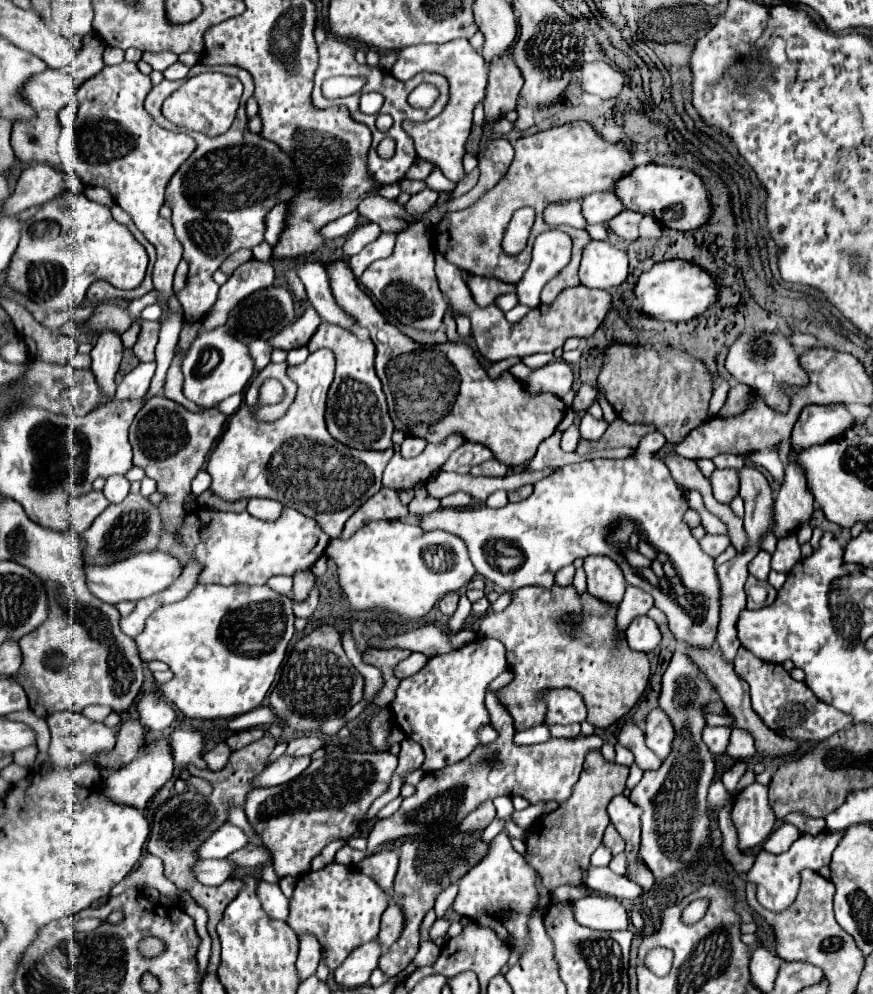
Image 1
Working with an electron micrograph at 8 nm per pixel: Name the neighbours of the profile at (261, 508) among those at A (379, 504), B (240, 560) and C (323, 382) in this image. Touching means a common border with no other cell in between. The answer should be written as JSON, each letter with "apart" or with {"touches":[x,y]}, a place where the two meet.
{"A":"apart","B":{"touches":[264,519]},"C":{"touches":[269,499]}}

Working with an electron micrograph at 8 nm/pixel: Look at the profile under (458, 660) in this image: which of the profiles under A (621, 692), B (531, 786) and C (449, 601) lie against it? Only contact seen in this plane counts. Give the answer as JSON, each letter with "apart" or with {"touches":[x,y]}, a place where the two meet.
{"A":{"touches":[501,643]},"B":{"touches":[454,763]},"C":"apart"}

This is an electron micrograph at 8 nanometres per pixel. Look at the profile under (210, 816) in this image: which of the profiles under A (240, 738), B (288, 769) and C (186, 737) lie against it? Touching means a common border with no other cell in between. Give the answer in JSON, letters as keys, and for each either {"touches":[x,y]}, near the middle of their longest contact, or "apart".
{"A":{"touches":[248,743]},"B":{"touches":[259,774]},"C":{"touches":[197,767]}}

